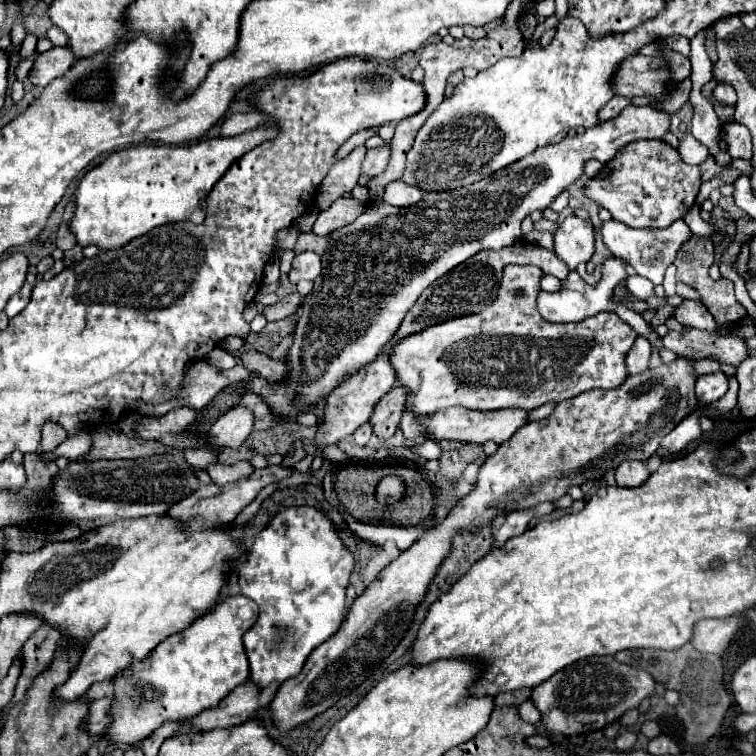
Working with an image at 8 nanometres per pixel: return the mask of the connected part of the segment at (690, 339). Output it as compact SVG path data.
M690 329L688 333L668 331L664 337L660 337L660 341L664 349L684 353L684 357L710 357L732 367L738 367L746 357L750 357L750 349L744 339L720 337L716 333L700 329Z

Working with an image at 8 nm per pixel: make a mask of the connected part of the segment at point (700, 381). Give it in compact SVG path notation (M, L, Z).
M722 371L700 375L696 379L696 397L700 405L718 401L726 391L728 391L728 377Z

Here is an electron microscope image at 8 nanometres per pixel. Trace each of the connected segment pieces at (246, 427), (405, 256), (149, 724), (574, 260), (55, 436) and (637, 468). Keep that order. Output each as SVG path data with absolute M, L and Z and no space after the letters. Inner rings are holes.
M244 405L230 409L212 425L212 433L208 433L208 443L212 451L218 453L226 447L238 449L250 435L252 425L254 425L252 411L248 411Z
M628 105L624 113L616 115L612 121L602 121L600 125L586 129L582 135L564 137L556 145L544 145L544 149L536 149L536 153L530 153L528 157L514 161L512 165L500 169L500 173L494 173L492 177L484 177L482 181L476 181L472 185L466 185L464 189L452 189L452 191L438 191L438 193L424 193L422 201L412 207L392 207L384 201L370 203L366 211L350 225L332 231L332 239L328 245L328 251L322 255L322 273L314 281L312 293L302 303L302 315L298 317L296 329L294 329L294 343L288 349L286 355L286 377L282 381L268 381L260 373L248 371L246 367L238 365L234 369L222 371L206 361L194 361L188 363L186 375L184 375L184 387L180 389L178 397L186 401L188 407L202 409L210 403L212 393L220 393L228 385L244 385L246 391L256 393L264 399L264 403L270 407L270 411L282 419L282 421L296 421L298 415L312 411L312 405L316 401L324 401L344 377L352 377L356 369L364 369L364 365L370 365L374 357L378 357L380 349L388 345L392 339L392 333L400 327L400 321L406 317L408 309L418 301L420 293L432 285L438 277L454 269L456 265L464 263L468 257L486 251L486 249L502 249L520 239L520 225L524 217L532 215L534 211L544 211L552 205L552 201L568 189L576 179L584 175L584 163L588 159L596 159L600 163L608 163L616 153L640 139L664 139L664 135L670 129L670 115L666 111L654 109L650 105L636 107Z
M230 595L224 601L220 601L212 611L198 617L190 627L184 631L164 639L152 653L150 667L144 671L132 671L124 679L114 679L114 703L112 703L112 715L114 723L106 731L106 739L112 743L130 743L136 745L144 737L148 737L154 729L158 729L164 721L180 721L184 717L194 717L202 709L214 707L220 703L236 685L244 683L248 679L248 659L242 645L242 635L248 627L252 627L258 619L258 605L244 597L244 595Z
M576 215L566 217L560 223L558 231L554 233L554 251L556 251L558 259L566 263L568 271L574 271L580 263L588 263L592 253L594 253L594 227L588 225L586 221L582 221L580 217L576 217Z
M46 423L44 429L42 429L42 443L40 443L40 449L42 449L42 451L54 451L66 437L68 437L68 435L66 435L66 431L64 431L60 425Z
M622 461L616 469L616 483L620 487L636 487L648 479L650 471L646 461Z

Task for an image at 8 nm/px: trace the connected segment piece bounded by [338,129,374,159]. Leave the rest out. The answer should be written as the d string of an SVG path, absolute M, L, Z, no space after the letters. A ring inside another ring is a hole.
M366 129L366 131L360 131L360 133L354 133L342 147L340 147L340 151L338 151L338 157L342 159L344 155L348 155L352 149L356 149L358 145L364 145L364 141L368 139L368 137L372 137L374 135L374 129Z

